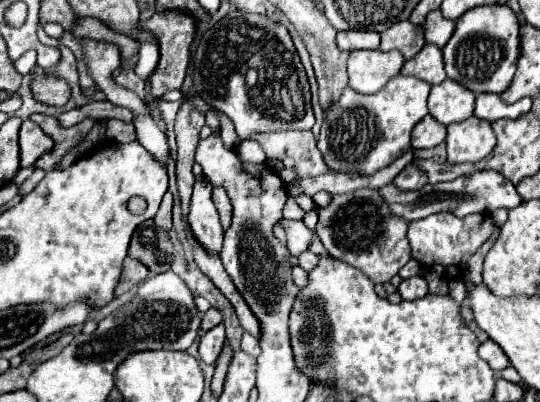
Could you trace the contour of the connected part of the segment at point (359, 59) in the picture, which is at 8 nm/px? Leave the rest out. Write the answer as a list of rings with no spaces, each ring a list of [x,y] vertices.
[[[354,50],[348,58],[348,86],[360,94],[374,94],[386,86],[386,82],[400,74],[404,58],[400,52],[380,52],[380,50]]]

